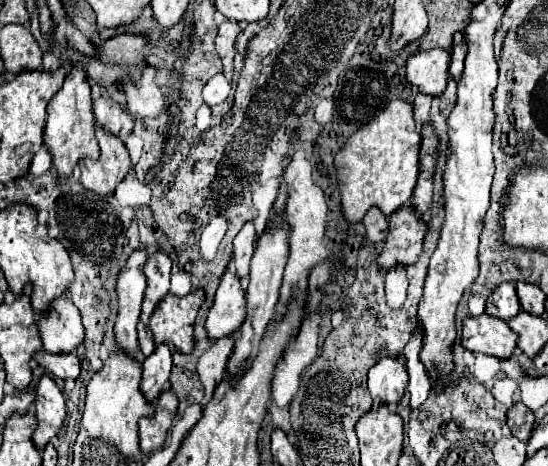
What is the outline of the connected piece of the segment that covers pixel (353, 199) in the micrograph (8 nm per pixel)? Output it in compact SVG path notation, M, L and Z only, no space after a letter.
M396 99L376 119L356 131L334 157L340 189L340 207L348 223L360 223L370 207L392 215L410 201L418 179L420 135L412 117L412 103Z

